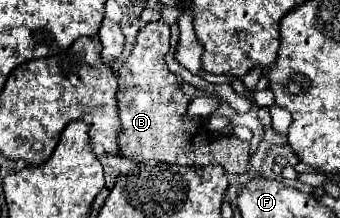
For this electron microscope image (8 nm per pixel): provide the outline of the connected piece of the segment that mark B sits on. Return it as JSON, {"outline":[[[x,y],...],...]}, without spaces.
{"outline":[[[163,21],[141,27],[129,59],[119,69],[117,107],[121,121],[119,153],[135,163],[151,159],[177,165],[221,165],[231,175],[249,171],[249,141],[211,133],[201,117],[189,117],[185,95],[177,75],[169,71],[165,55],[169,51],[169,25]]]}

